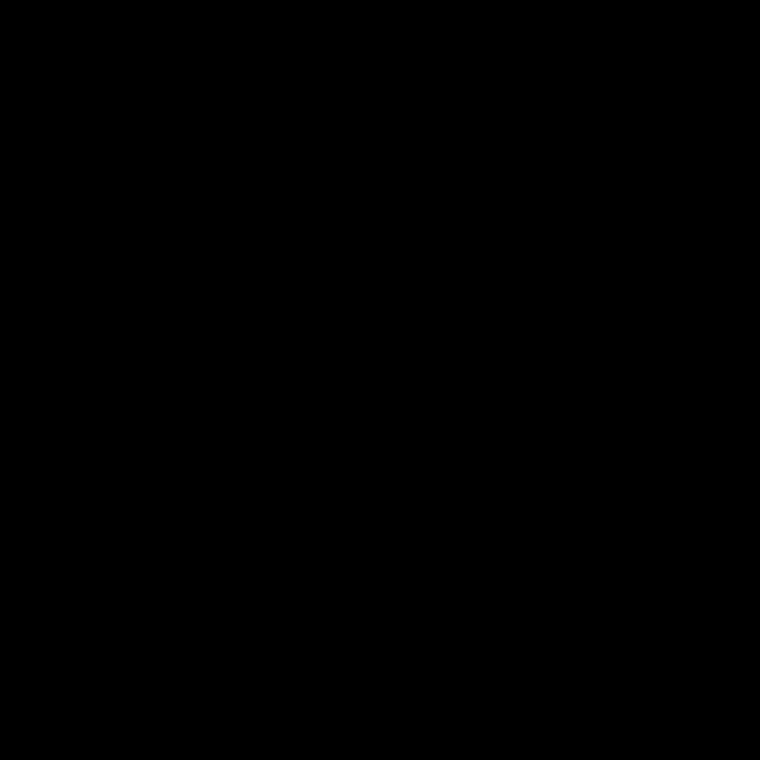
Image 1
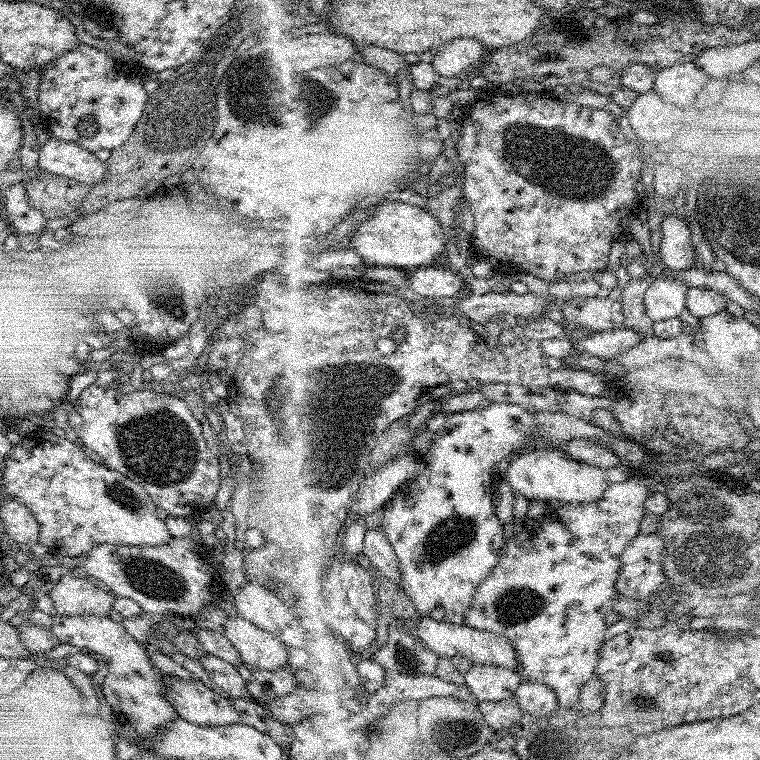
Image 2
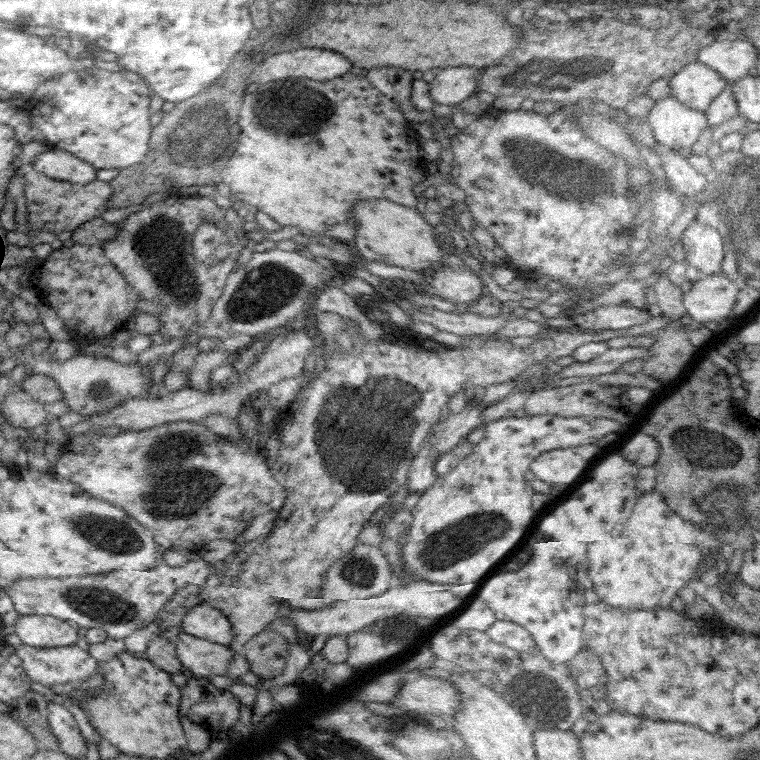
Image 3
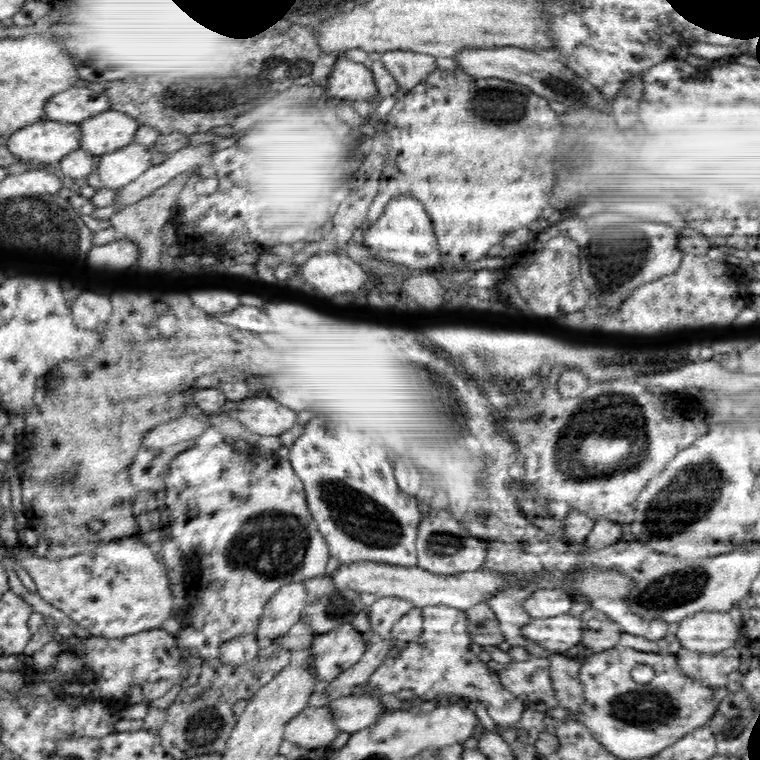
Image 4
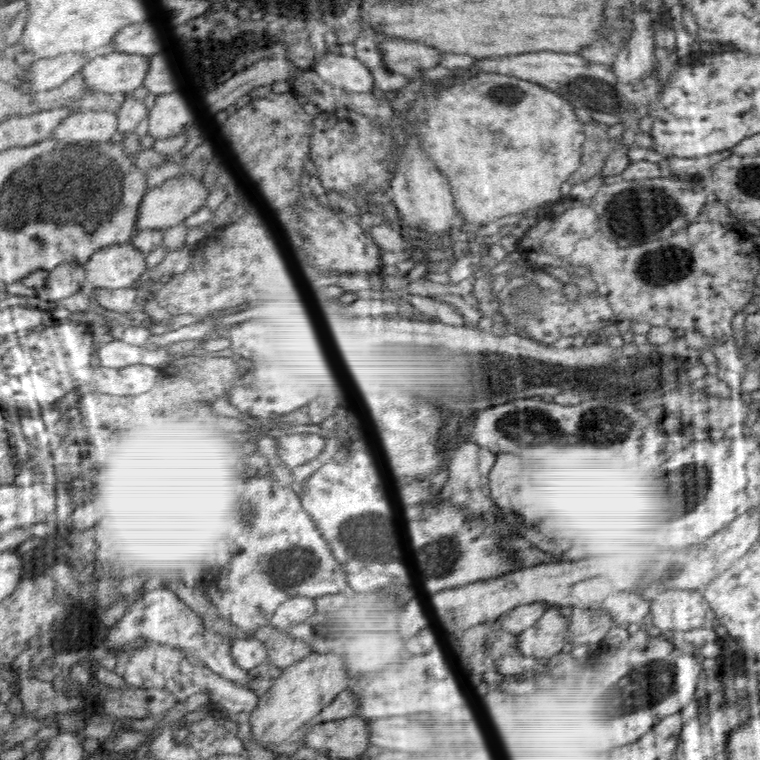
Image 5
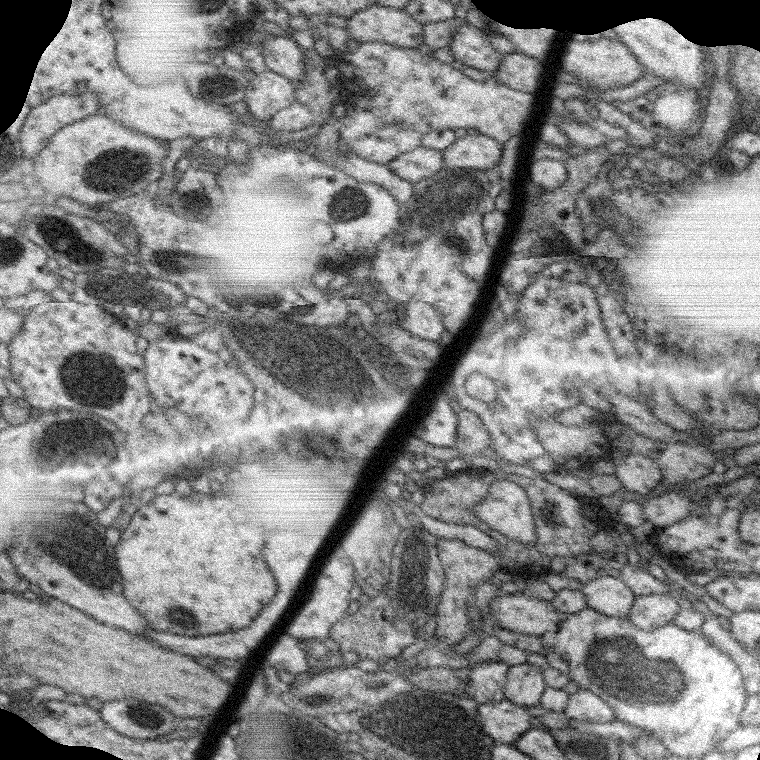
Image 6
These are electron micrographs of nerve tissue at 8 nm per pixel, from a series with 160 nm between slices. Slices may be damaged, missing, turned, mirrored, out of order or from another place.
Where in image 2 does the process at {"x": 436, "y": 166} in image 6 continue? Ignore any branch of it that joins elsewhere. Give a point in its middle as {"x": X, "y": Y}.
{"x": 396, "y": 687}

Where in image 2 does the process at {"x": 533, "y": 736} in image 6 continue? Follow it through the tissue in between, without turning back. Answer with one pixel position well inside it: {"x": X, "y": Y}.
{"x": 744, "y": 97}

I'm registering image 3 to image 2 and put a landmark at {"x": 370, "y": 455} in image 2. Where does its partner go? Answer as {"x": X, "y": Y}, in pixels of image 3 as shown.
{"x": 410, "y": 464}

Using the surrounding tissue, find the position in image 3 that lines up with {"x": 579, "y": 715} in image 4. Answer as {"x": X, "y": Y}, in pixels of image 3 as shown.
{"x": 162, "y": 727}

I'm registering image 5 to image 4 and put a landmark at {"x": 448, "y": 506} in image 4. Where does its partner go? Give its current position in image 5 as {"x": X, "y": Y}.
{"x": 417, "y": 519}

